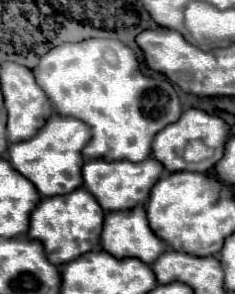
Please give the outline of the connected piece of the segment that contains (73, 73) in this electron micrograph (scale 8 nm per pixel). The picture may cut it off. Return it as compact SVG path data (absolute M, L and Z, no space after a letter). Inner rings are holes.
M86 39L80 43L64 43L54 49L50 49L32 71L36 77L36 83L44 89L48 99L54 105L54 111L60 117L74 117L84 121L90 131L92 139L82 149L82 157L86 161L104 159L104 161L144 161L150 155L152 139L156 133L160 133L164 127L172 125L180 117L180 101L178 101L178 89L168 83L166 79L148 77L140 71L140 65L122 41L116 39Z

